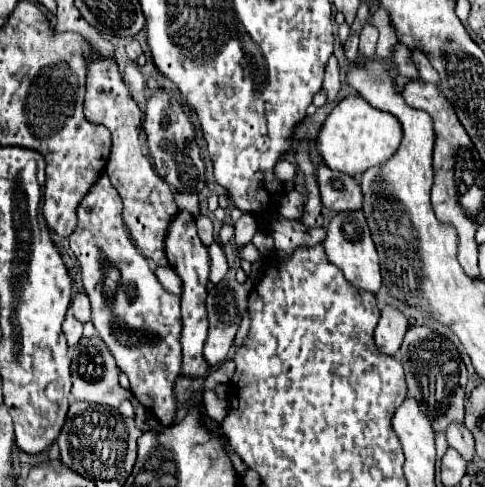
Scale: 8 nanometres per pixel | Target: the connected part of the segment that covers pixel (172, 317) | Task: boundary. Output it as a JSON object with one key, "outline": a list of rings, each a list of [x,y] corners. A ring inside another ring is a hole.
{"outline":[[[106,174],[98,178],[82,200],[78,224],[68,242],[82,268],[82,284],[92,304],[92,324],[98,336],[110,348],[118,368],[130,378],[134,396],[162,426],[172,426],[178,410],[174,384],[182,374],[180,298],[162,288],[148,260],[130,240],[122,222],[122,200]],[[108,266],[120,270],[118,290],[112,298],[104,294]]]}

